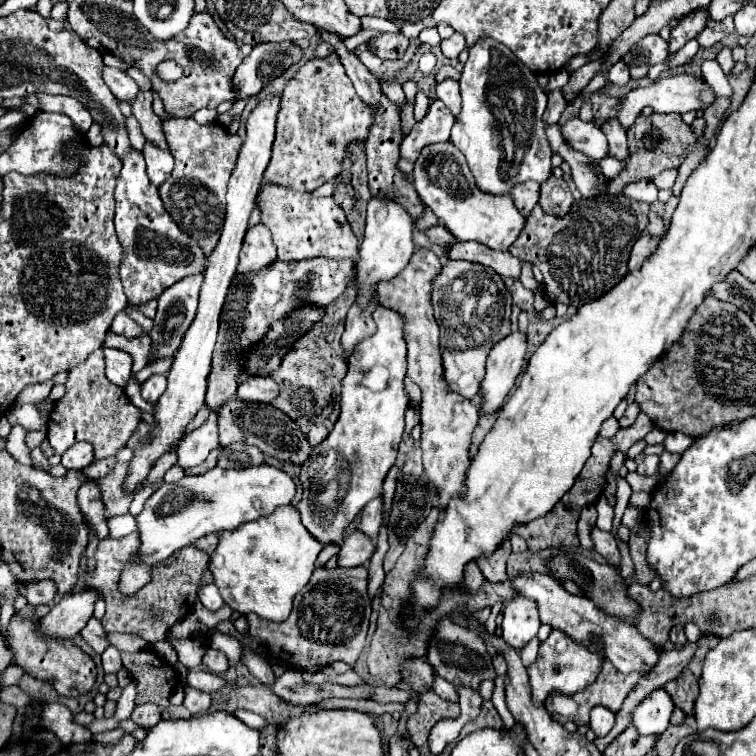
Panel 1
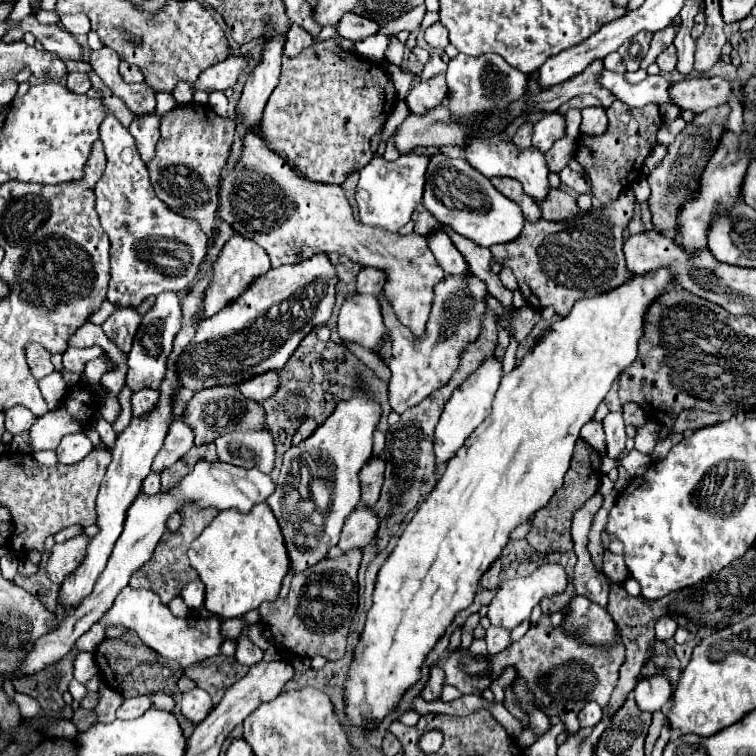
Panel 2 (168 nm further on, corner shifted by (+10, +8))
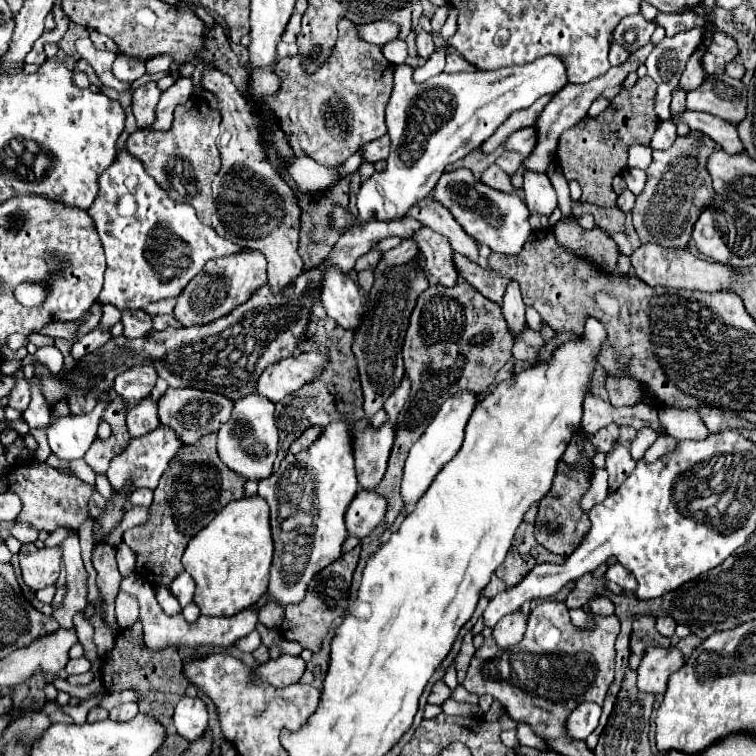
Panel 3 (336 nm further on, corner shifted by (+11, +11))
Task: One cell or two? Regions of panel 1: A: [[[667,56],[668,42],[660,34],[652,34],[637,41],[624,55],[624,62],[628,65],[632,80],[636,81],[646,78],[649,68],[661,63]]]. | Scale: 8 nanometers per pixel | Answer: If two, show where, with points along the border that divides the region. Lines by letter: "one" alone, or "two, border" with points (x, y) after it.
A: one

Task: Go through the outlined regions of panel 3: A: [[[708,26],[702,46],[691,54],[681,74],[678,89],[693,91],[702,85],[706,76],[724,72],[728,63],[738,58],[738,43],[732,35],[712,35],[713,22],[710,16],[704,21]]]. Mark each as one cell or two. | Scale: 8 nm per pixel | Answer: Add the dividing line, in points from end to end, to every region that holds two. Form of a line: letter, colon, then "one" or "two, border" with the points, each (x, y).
A: two, border (712, 35), (700, 57), (700, 64), (706, 75)

